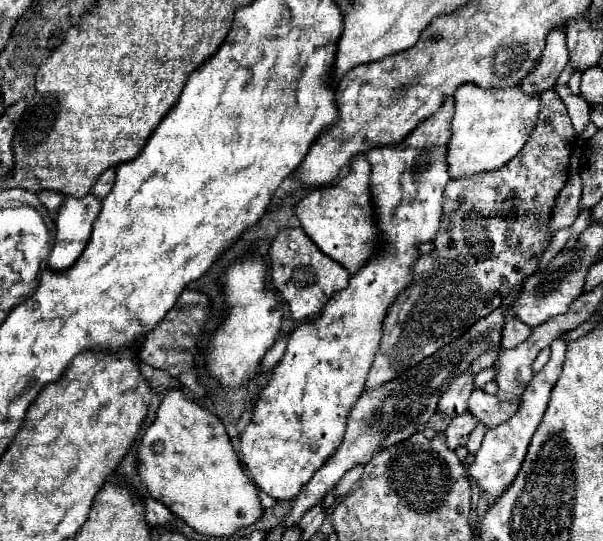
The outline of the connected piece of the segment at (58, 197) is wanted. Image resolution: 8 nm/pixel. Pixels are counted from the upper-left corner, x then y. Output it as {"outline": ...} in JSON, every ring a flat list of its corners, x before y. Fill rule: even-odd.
{"outline":[[42,190,40,194,38,194,38,198,40,198,40,202,50,210,50,216,52,216,52,220,56,218,56,212,58,212,58,206,62,204,62,200,64,200,64,194,56,194,56,190]]}

